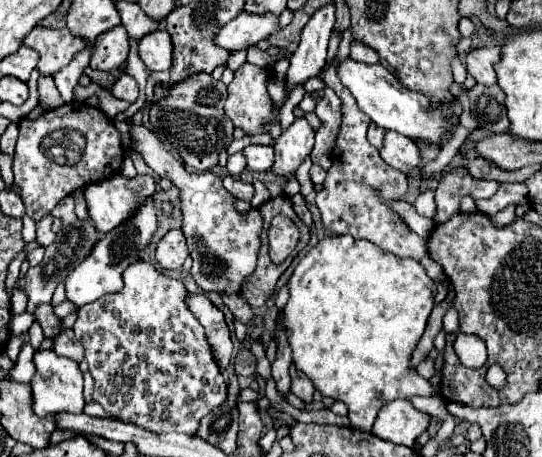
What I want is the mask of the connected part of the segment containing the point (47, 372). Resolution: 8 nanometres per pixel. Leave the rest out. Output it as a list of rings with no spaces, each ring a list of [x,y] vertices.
[[[53,350],[35,352],[33,360],[35,360],[35,366],[37,366],[37,372],[31,380],[35,414],[39,418],[47,418],[47,416],[55,416],[59,412],[71,412],[71,414],[83,412],[85,398],[83,398],[83,374],[81,374],[79,364],[71,358],[57,356]]]

